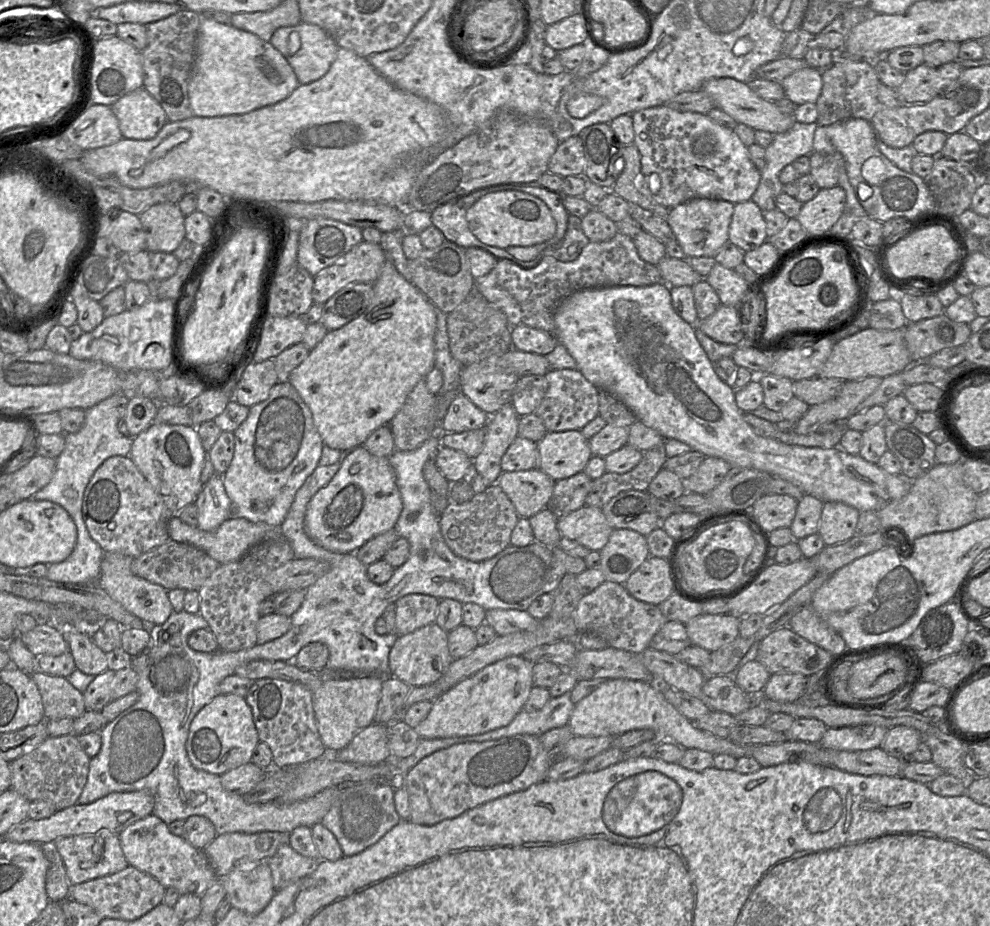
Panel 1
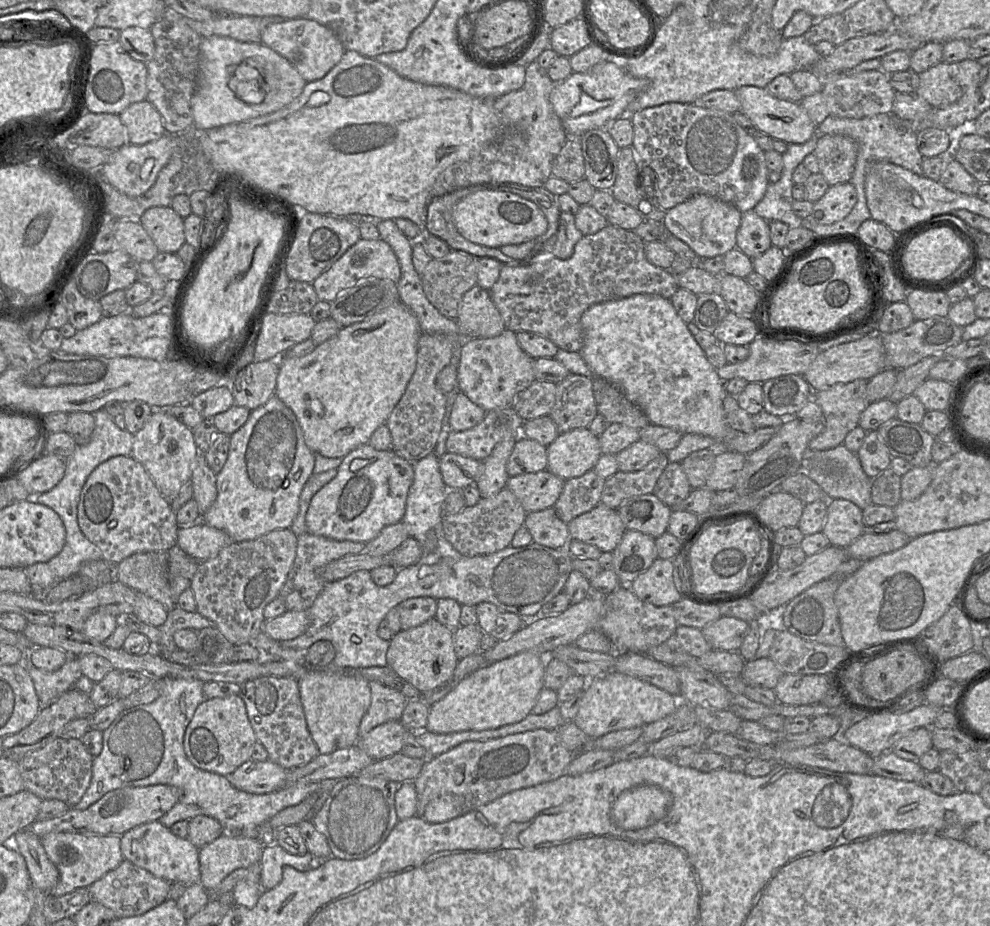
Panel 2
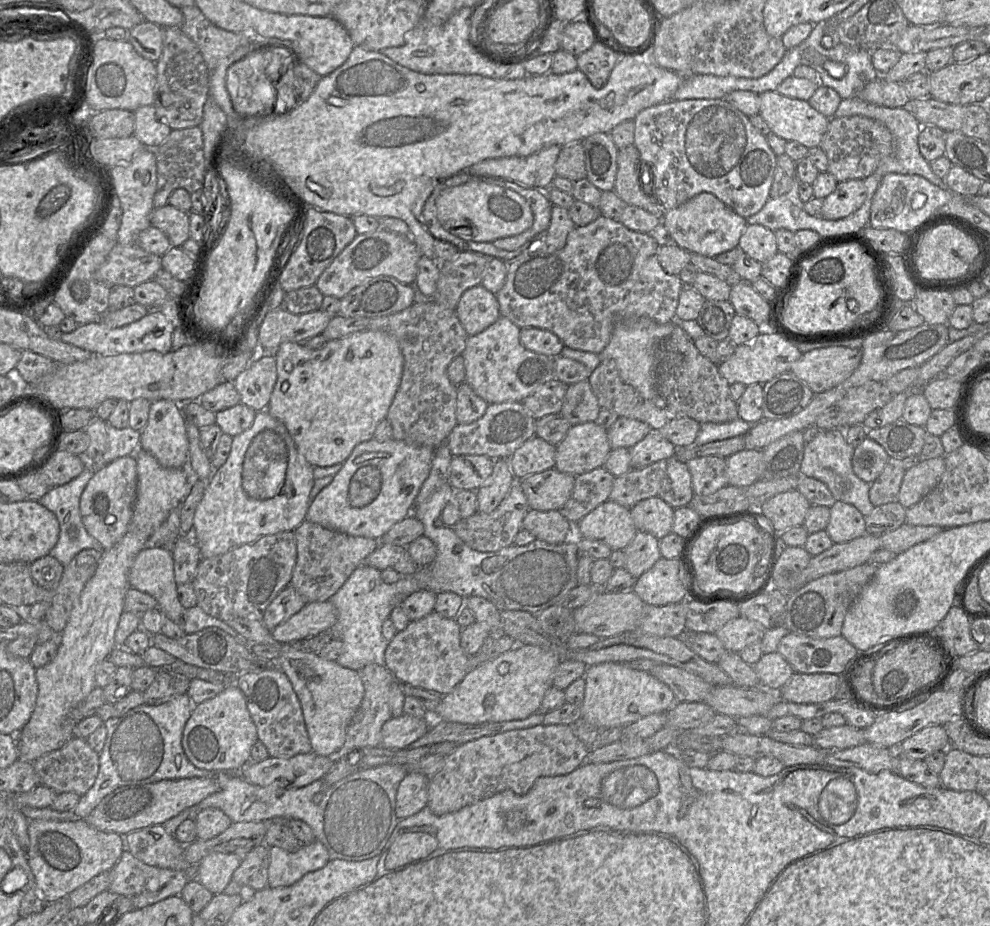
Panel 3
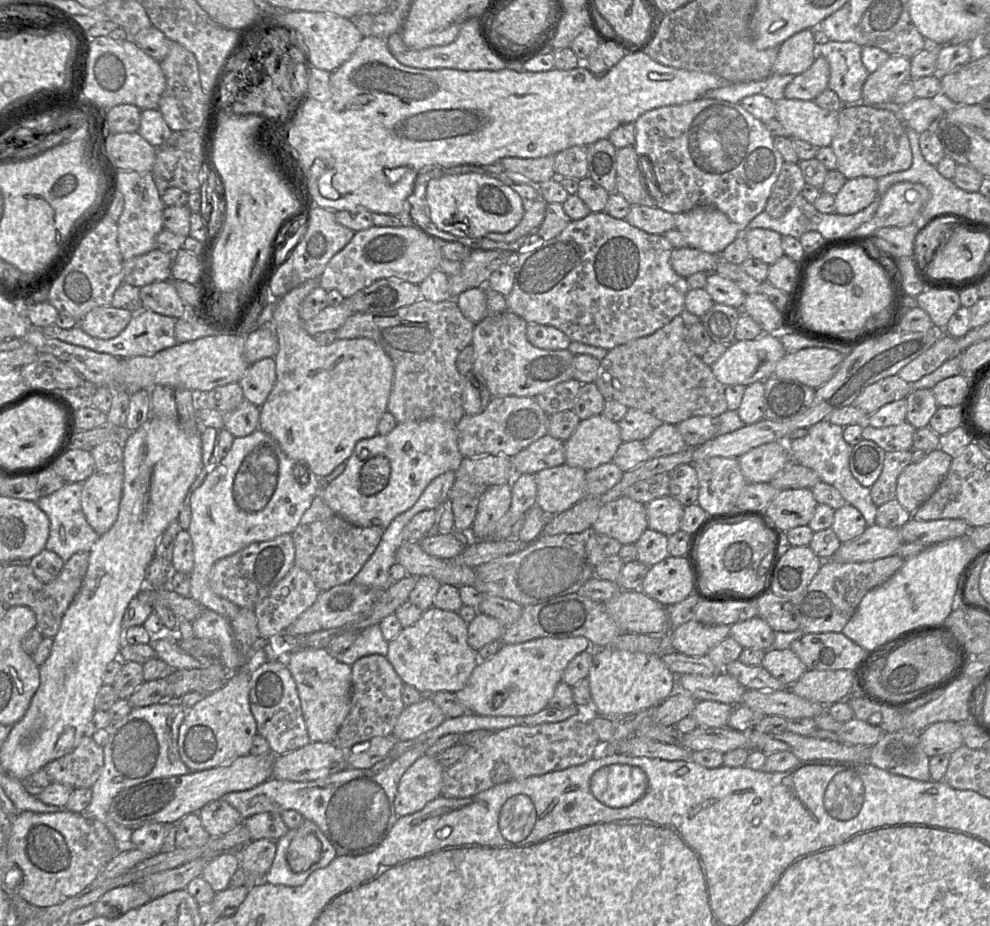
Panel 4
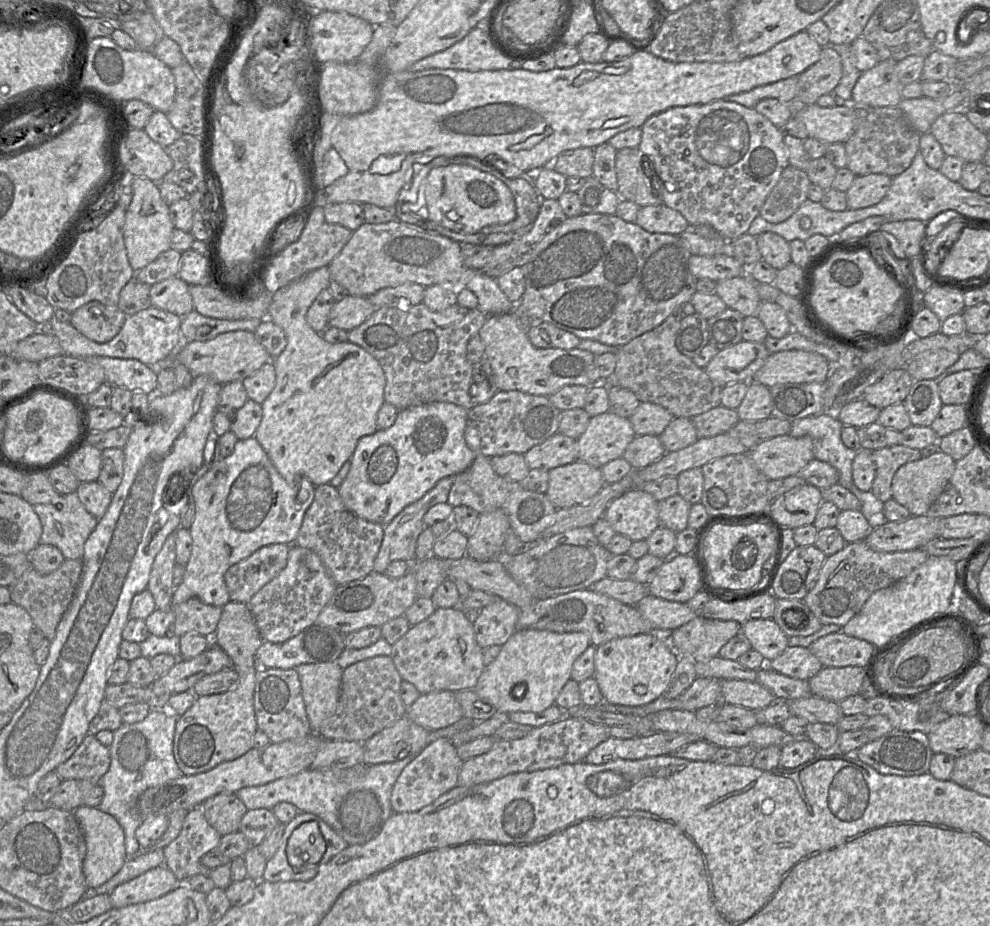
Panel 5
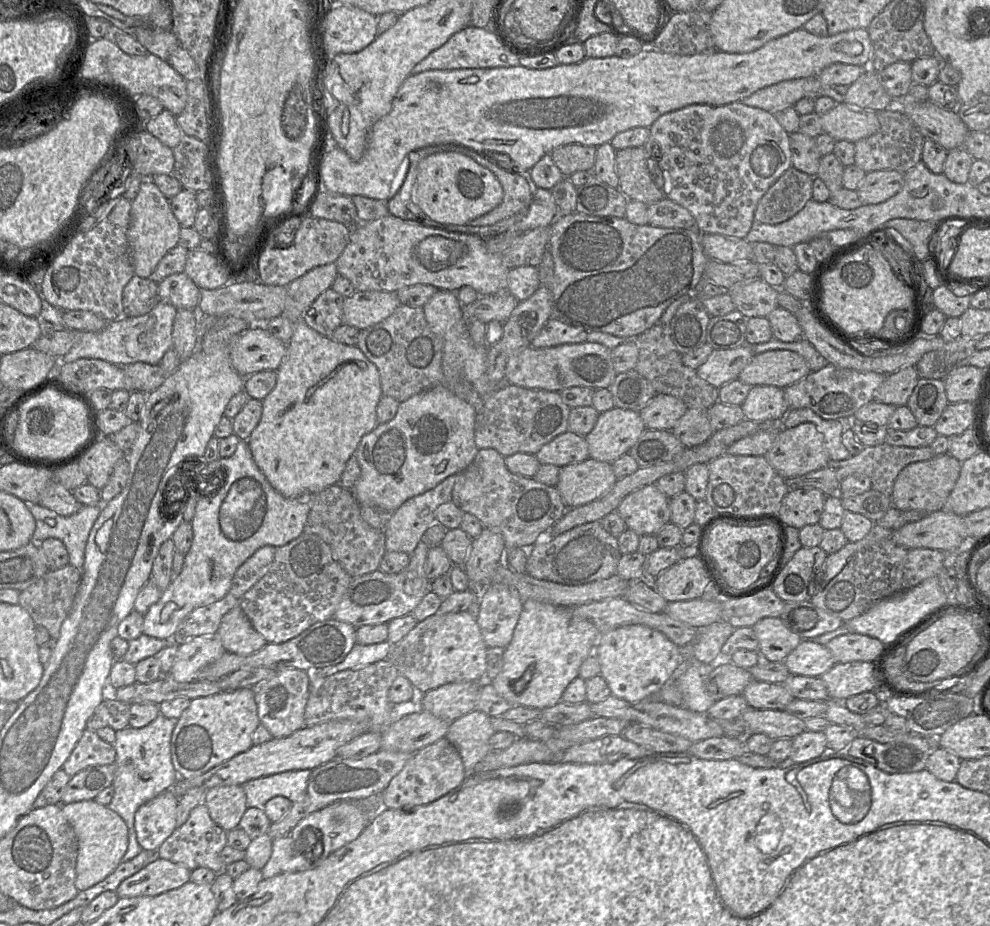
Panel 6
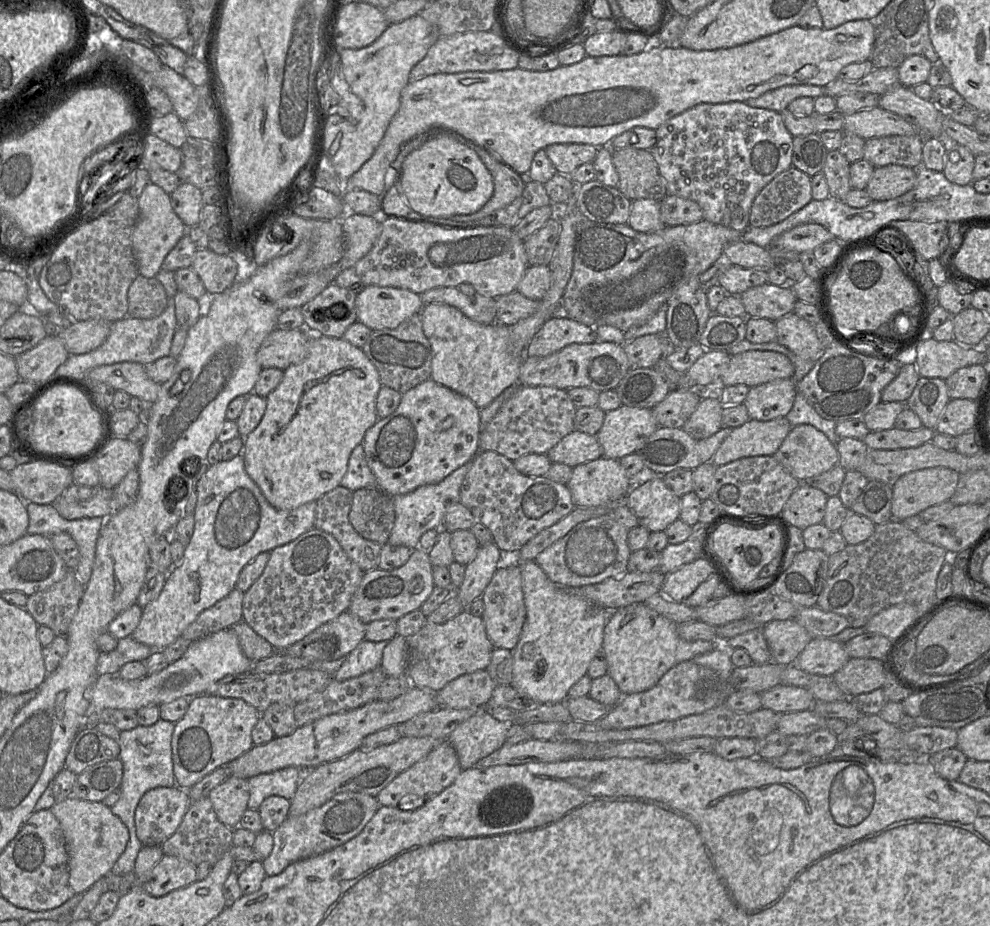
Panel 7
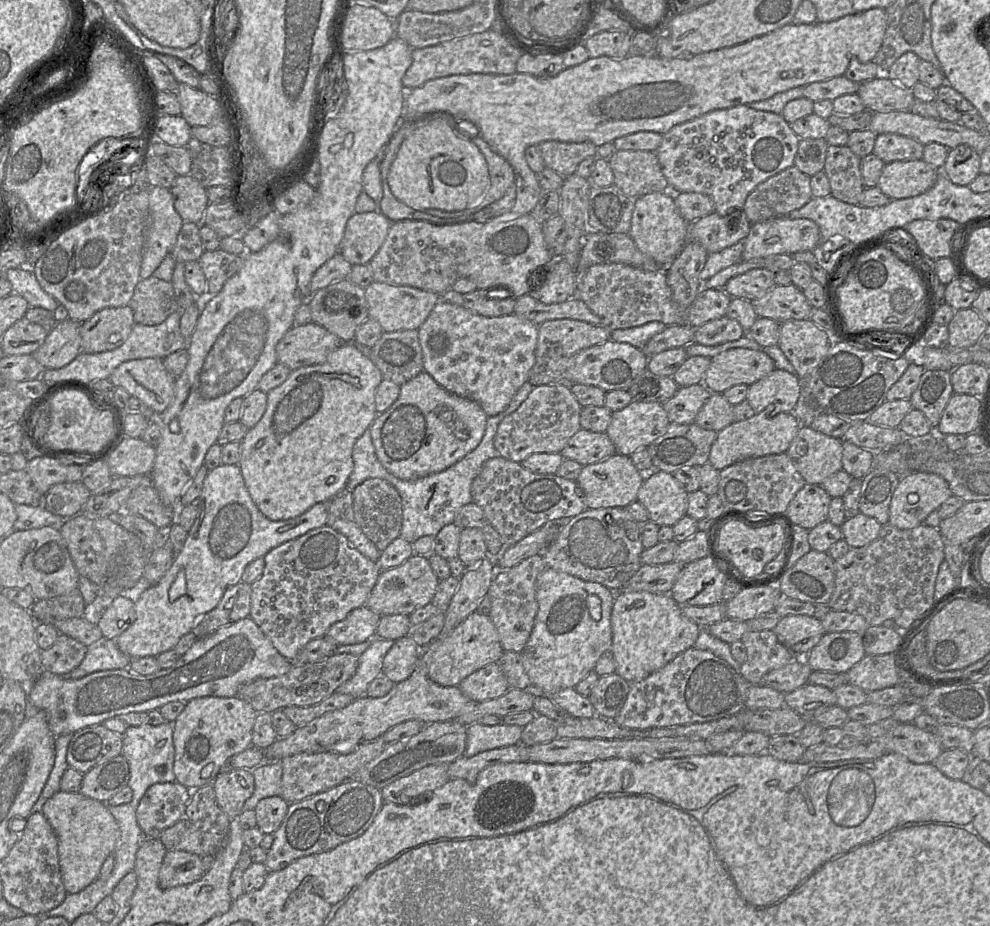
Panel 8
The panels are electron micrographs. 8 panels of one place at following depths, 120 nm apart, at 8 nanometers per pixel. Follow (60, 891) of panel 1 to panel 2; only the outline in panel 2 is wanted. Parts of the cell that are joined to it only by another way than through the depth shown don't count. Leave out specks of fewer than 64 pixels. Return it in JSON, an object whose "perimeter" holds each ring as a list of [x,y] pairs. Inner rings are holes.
{"perimeter":[[[24,829],[13,836],[12,844],[24,857],[33,885],[44,893],[50,893],[59,880],[59,872],[48,858],[40,838]]]}

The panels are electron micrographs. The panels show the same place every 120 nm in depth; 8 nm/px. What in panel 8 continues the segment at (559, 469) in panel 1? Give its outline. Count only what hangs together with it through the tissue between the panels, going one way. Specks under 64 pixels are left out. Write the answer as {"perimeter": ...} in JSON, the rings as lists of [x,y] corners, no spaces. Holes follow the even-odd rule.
{"perimeter":[[[632,401],[625,408],[612,412],[611,421],[605,432],[614,444],[617,453],[630,456],[639,449],[647,448],[667,431],[670,424],[662,403]]]}

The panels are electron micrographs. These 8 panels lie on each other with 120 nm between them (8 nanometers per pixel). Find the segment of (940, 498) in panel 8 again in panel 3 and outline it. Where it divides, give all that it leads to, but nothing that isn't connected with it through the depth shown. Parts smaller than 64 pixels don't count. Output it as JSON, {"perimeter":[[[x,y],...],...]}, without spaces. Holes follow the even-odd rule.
{"perimeter":[[[944,457],[922,459],[906,470],[897,501],[906,509],[916,504],[937,485],[944,471]]]}

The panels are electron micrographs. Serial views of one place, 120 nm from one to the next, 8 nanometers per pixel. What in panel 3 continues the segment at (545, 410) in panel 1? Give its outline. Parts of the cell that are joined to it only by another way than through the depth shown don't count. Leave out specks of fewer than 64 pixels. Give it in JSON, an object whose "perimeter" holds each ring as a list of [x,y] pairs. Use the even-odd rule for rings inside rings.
{"perimeter":[[[583,380],[568,385],[559,414],[571,425],[576,425],[595,421],[600,409],[588,380]]]}

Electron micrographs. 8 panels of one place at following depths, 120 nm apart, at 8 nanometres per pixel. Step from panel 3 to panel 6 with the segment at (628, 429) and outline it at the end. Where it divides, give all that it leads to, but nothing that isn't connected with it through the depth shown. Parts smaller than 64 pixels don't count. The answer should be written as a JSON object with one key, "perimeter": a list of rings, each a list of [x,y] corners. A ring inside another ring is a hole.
{"perimeter":[[[656,394],[639,414],[647,429],[672,431],[687,410],[687,404],[680,398]]]}

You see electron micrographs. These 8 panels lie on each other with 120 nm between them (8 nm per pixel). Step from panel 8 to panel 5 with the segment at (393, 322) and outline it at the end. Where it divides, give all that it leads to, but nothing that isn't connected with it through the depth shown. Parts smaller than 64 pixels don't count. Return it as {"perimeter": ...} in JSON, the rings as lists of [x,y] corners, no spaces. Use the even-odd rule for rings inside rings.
{"perimeter":[[[348,295],[332,307],[329,315],[329,327],[349,332],[364,323],[375,311],[376,307],[368,297]]]}

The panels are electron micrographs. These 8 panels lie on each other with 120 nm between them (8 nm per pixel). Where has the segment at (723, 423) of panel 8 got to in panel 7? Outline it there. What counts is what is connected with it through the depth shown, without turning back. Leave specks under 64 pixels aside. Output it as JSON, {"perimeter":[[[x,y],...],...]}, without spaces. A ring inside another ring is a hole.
{"perimeter":[[[717,395],[703,397],[696,410],[683,425],[683,429],[696,439],[705,439],[723,427],[723,403]]]}

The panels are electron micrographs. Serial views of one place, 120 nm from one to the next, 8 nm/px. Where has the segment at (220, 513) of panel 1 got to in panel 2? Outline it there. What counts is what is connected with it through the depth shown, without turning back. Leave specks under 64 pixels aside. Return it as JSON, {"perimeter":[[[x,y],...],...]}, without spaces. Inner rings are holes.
{"perimeter":[[[198,453],[191,476],[193,498],[198,504],[201,515],[213,505],[217,498],[216,475],[208,466],[204,454]]]}

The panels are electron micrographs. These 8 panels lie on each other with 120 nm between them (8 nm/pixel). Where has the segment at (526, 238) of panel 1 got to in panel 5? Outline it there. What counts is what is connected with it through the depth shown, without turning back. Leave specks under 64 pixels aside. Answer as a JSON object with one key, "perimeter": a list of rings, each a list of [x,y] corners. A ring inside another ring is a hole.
{"perimeter":[[[450,164],[432,168],[424,188],[426,217],[434,224],[464,234],[480,232],[483,227],[506,224],[516,217],[513,195],[494,175],[470,164]]]}

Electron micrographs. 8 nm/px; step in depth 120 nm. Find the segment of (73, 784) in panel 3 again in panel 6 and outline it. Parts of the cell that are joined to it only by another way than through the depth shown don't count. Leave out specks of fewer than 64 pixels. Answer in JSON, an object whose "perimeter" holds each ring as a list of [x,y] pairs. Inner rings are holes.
{"perimeter":[[[85,729],[62,769],[73,777],[89,766],[113,764],[115,759],[114,745],[103,741],[95,731]]]}

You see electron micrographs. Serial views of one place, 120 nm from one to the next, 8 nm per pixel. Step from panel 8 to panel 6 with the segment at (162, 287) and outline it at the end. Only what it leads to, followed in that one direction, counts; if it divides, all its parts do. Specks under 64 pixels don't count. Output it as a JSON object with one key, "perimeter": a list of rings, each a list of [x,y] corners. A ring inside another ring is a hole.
{"perimeter":[[[134,275],[122,294],[123,316],[137,317],[150,312],[160,302],[158,283]]]}

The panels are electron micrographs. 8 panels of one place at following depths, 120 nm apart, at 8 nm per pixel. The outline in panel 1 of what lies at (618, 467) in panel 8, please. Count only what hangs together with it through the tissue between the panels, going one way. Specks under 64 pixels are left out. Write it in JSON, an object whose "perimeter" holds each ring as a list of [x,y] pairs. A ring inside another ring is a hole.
{"perimeter":[[[539,468],[502,472],[497,485],[514,504],[518,515],[530,519],[547,508],[555,480]]]}

